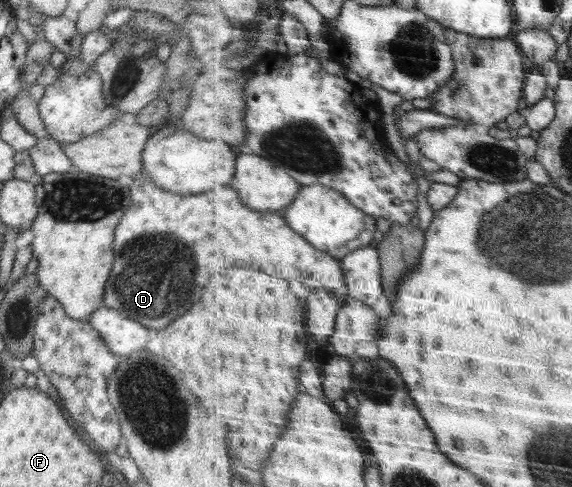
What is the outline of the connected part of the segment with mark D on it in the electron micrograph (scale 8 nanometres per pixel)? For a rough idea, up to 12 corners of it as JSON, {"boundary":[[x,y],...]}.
{"boundary":[[144,177],[103,305],[166,328],[216,268],[330,289],[341,261],[232,186]]}

